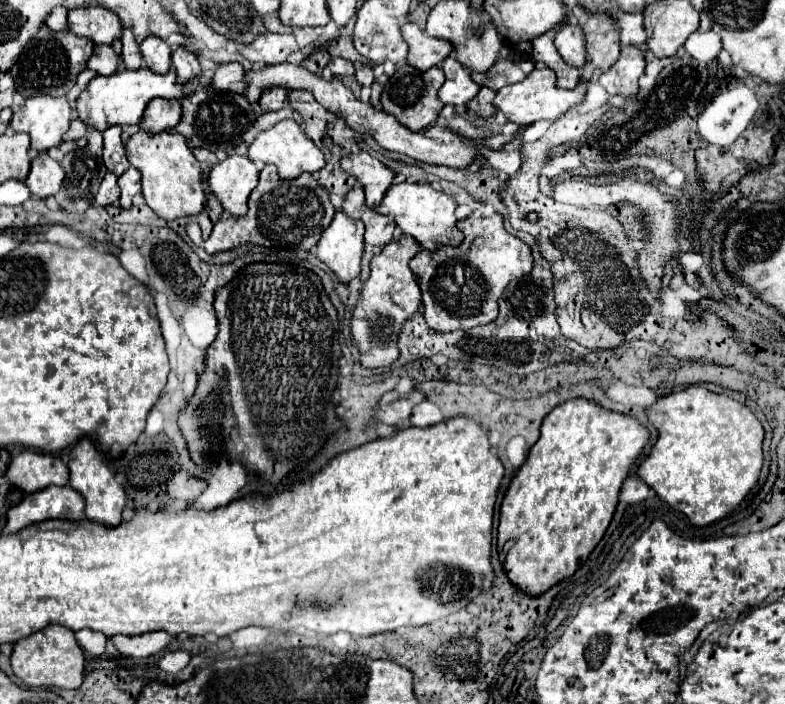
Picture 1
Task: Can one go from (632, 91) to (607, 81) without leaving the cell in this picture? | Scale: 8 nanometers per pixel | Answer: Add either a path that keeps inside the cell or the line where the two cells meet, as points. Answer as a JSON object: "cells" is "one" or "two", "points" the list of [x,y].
{"cells":"one","points":[[627,84]]}

